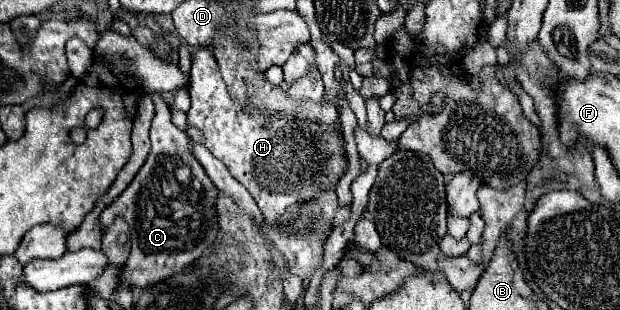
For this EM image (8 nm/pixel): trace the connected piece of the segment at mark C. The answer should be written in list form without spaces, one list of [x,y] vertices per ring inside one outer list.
[[[151,94],[157,114],[151,122],[151,154],[147,156],[147,162],[137,172],[133,182],[125,188],[125,192],[101,212],[99,226],[105,230],[113,222],[115,214],[121,214],[131,230],[131,256],[119,274],[117,288],[149,288],[153,284],[159,284],[161,280],[181,272],[185,266],[189,266],[195,258],[199,258],[205,248],[215,240],[217,236],[217,220],[215,220],[215,196],[217,188],[201,168],[197,160],[193,160],[189,152],[189,136],[173,126],[171,112],[167,104],[161,100],[159,94]]]

